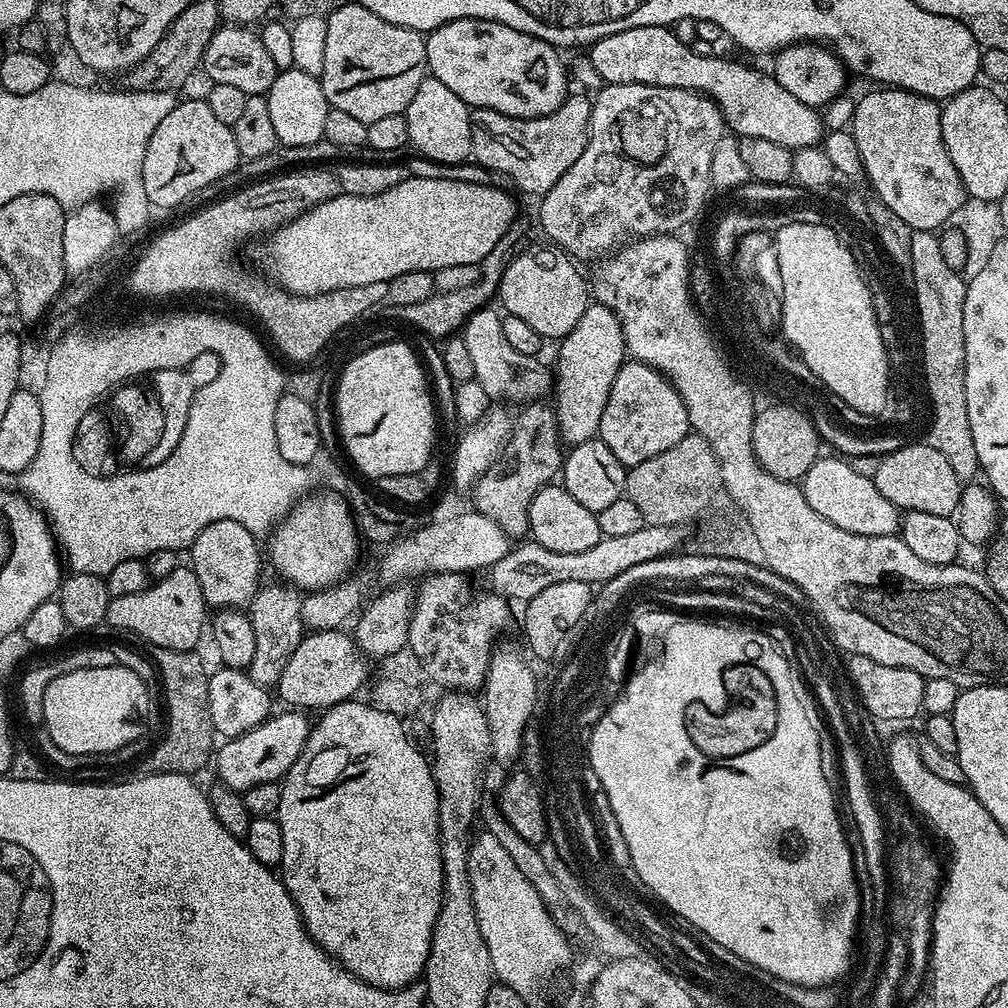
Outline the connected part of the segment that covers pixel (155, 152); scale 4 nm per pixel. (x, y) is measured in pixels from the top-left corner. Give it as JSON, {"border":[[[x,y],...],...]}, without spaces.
{"border":[[[181,99],[158,122],[158,130],[150,134],[150,142],[146,146],[146,158],[142,158],[142,182],[146,186],[149,205],[160,208],[172,208],[175,204],[183,205],[195,191],[210,186],[216,180],[230,175],[241,163],[238,154],[238,142],[234,142],[234,134],[231,127],[224,124],[213,114],[208,105],[207,99],[184,100]]]}

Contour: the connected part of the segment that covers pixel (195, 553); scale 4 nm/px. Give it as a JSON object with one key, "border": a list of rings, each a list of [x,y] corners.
{"border":[[[219,520],[210,522],[202,534],[193,542],[190,549],[192,573],[198,578],[198,586],[202,586],[204,603],[216,610],[235,608],[244,610],[251,605],[259,590],[260,560],[262,564],[262,548],[258,545],[258,538],[242,522]]]}

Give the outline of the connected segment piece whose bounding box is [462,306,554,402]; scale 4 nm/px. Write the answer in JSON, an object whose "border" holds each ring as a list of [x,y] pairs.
{"border":[[[492,306],[478,308],[470,319],[462,325],[462,335],[466,342],[466,350],[470,353],[470,359],[474,361],[474,379],[486,390],[486,394],[496,402],[500,402],[503,396],[509,396],[519,402],[536,402],[549,395],[554,384],[554,376],[539,363],[537,357],[518,354],[510,342],[502,334],[501,313],[495,312]]]}

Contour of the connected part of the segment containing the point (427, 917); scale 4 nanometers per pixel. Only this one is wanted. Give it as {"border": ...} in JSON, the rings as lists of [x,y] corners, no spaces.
{"border":[[[353,698],[335,704],[327,709],[320,721],[311,725],[308,741],[298,754],[294,766],[284,775],[280,784],[282,802],[278,806],[275,819],[282,826],[282,862],[278,865],[278,875],[283,880],[290,898],[298,906],[304,919],[304,929],[313,942],[332,957],[340,967],[345,968],[357,980],[366,982],[375,988],[399,990],[412,985],[423,977],[424,967],[432,945],[434,922],[438,918],[440,903],[444,897],[444,871],[442,870],[442,850],[440,849],[440,792],[436,789],[436,780],[432,777],[432,765],[429,757],[416,749],[414,741],[404,729],[405,721],[399,716],[375,709],[363,699]]]}

